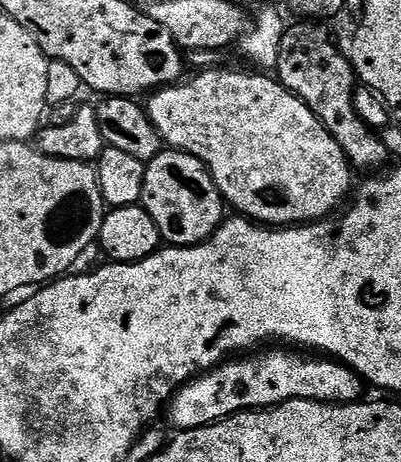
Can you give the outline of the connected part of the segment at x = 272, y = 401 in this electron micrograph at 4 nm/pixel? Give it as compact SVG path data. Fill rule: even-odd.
M263 349L246 357L232 358L211 371L196 375L175 392L169 411L171 410L171 423L175 429L192 431L198 427L220 423L242 411L276 407L294 399L316 399L322 403L340 405L357 403L364 398L363 390L363 380L344 363L336 363L330 357L308 357L295 349Z

